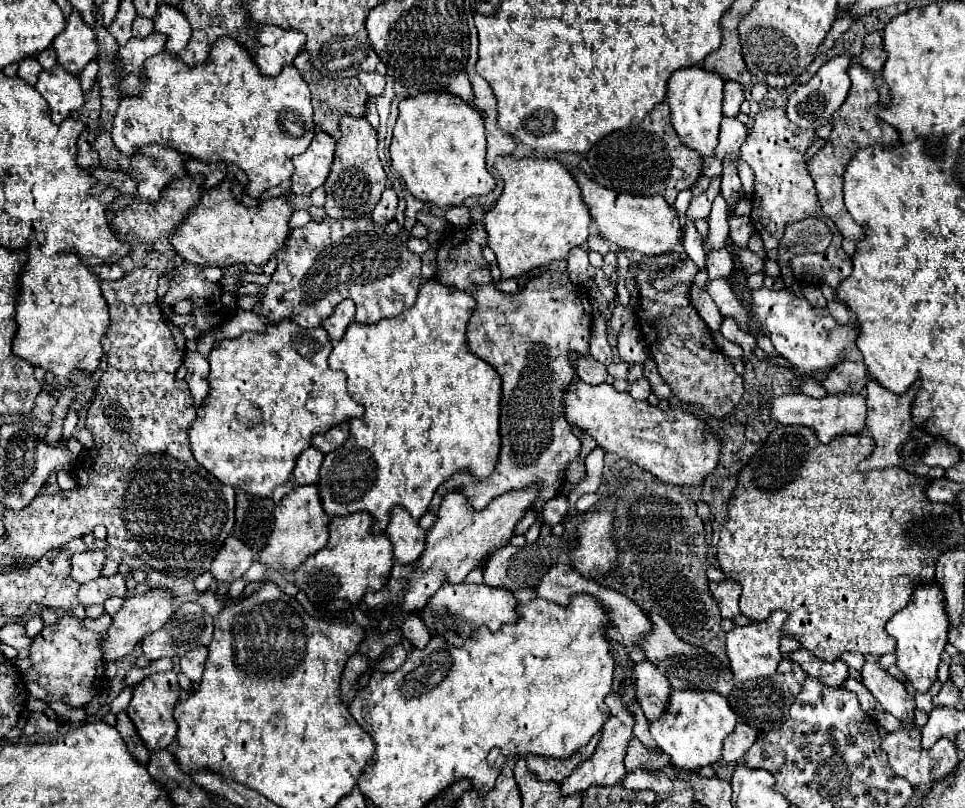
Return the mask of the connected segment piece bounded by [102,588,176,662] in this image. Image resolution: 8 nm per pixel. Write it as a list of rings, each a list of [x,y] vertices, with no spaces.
[[[152,588],[146,594],[138,594],[138,596],[126,598],[124,606],[114,614],[112,626],[104,634],[104,644],[102,644],[104,660],[110,662],[110,660],[118,660],[118,658],[130,654],[132,648],[138,642],[142,642],[142,638],[146,634],[152,634],[152,632],[160,630],[166,624],[166,620],[172,616],[174,602],[176,602],[176,596],[168,588]]]

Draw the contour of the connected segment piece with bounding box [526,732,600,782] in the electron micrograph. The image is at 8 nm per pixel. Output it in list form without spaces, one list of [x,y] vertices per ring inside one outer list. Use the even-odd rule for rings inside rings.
[[[600,732],[596,736],[592,736],[592,740],[584,748],[580,748],[580,752],[574,752],[572,756],[568,756],[568,760],[554,760],[554,758],[548,758],[548,756],[526,756],[528,768],[540,780],[562,782],[566,776],[570,776],[574,772],[574,768],[580,762],[584,762],[592,756],[592,752],[596,750],[598,740],[600,740]]]

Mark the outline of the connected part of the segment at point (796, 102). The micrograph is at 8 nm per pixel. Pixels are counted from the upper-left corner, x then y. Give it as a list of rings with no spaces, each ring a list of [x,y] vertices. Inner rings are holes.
[[[840,54],[840,56],[834,56],[830,58],[806,84],[800,84],[792,94],[790,94],[790,100],[788,100],[788,118],[798,126],[798,128],[820,128],[824,126],[826,122],[832,120],[836,108],[840,108],[840,104],[844,104],[846,96],[848,96],[848,90],[850,90],[850,78],[848,78],[848,70],[850,64],[852,64],[852,54]]]

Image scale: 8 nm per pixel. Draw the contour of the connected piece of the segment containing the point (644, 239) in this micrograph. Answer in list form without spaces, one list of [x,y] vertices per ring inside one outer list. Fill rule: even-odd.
[[[572,168],[576,176],[582,198],[590,208],[592,220],[598,224],[602,238],[618,244],[622,250],[638,252],[642,256],[660,256],[664,252],[680,252],[682,246],[682,224],[676,210],[662,196],[630,196],[608,190],[594,180],[590,180],[578,168]]]

